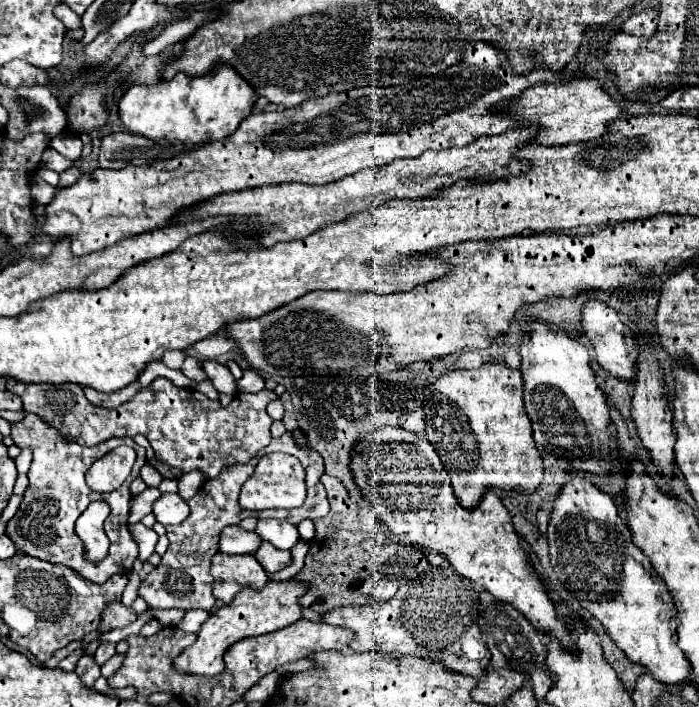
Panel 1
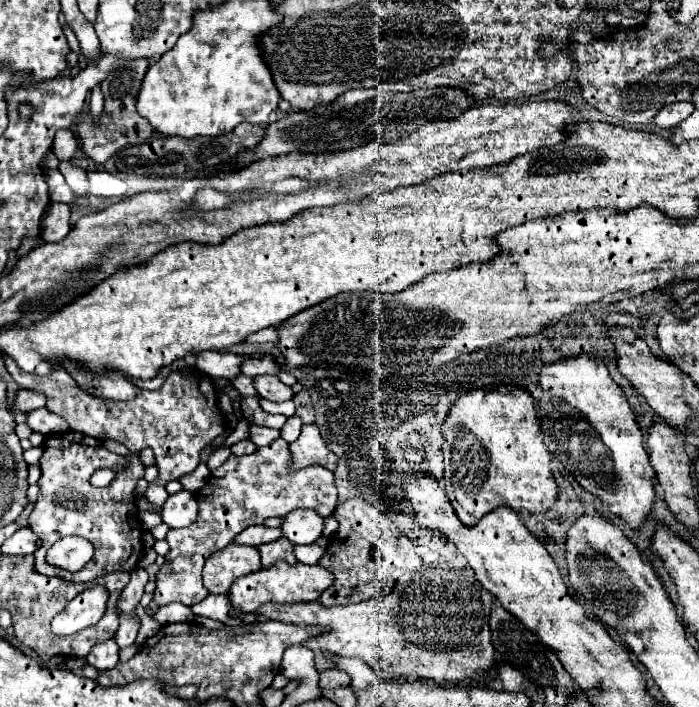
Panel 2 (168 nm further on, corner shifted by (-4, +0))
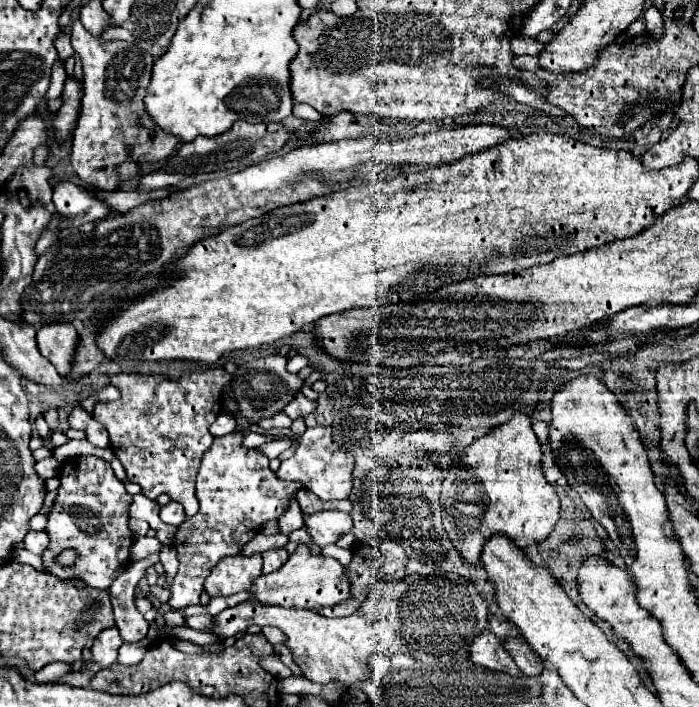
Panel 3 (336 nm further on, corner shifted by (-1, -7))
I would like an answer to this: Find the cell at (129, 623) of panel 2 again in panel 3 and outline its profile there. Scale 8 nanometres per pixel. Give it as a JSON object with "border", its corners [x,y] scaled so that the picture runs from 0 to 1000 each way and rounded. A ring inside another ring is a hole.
{"border":[[[216,785],[202,793],[190,793],[185,802],[180,802],[179,810],[173,810],[159,836],[159,853],[162,853],[162,867],[165,867],[165,884],[176,901],[179,909],[196,909],[210,898],[213,881],[205,876],[205,870],[196,864],[190,853],[190,836],[196,825],[207,816],[210,805],[227,793],[225,785]]]}

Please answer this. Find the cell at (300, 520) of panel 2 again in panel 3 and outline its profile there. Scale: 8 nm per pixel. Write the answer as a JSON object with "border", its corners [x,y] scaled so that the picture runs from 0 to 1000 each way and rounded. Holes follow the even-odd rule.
{"border":[[[456,723],[436,728],[436,748],[451,771],[465,774],[502,751],[502,731],[491,723]]]}

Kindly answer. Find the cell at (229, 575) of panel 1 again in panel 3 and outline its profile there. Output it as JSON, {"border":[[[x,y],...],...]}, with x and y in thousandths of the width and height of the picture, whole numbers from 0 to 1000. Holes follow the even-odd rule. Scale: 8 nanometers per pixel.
{"border":[[[328,785],[305,802],[293,822],[293,839],[299,844],[333,842],[342,836],[356,836],[362,819],[373,813],[373,785]]]}

